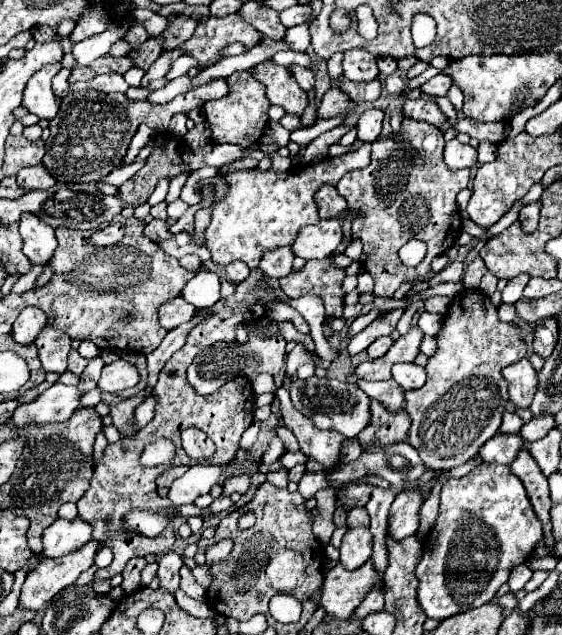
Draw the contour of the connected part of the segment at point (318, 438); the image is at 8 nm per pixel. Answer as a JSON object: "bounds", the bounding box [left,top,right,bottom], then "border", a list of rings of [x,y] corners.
{"bounds":[277,389,345,467],"border":[[[281,389],[281,391],[277,391],[277,397],[281,401],[281,415],[283,415],[285,427],[295,433],[301,453],[305,453],[307,457],[313,457],[315,461],[319,461],[325,467],[337,465],[345,437],[339,435],[337,431],[317,429],[311,423],[311,419],[307,419],[303,413],[295,411],[295,407],[291,405],[289,391]]]}

